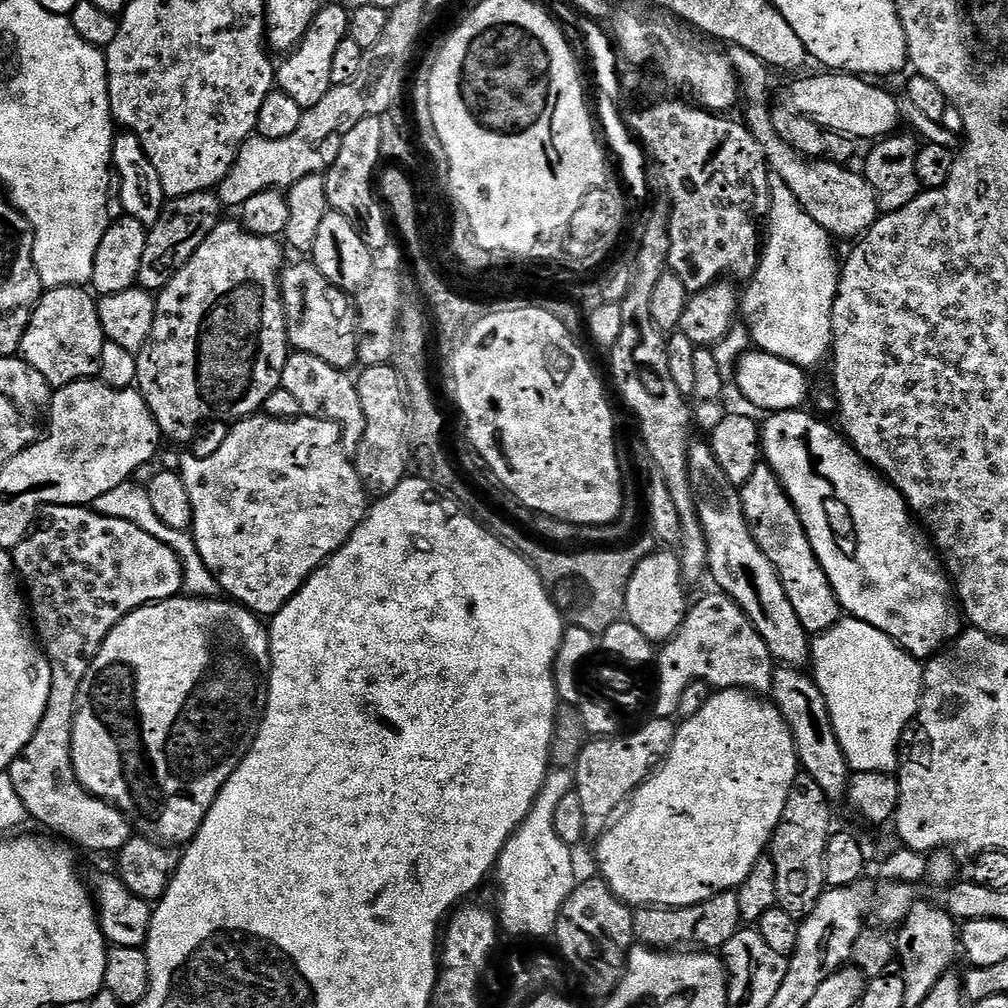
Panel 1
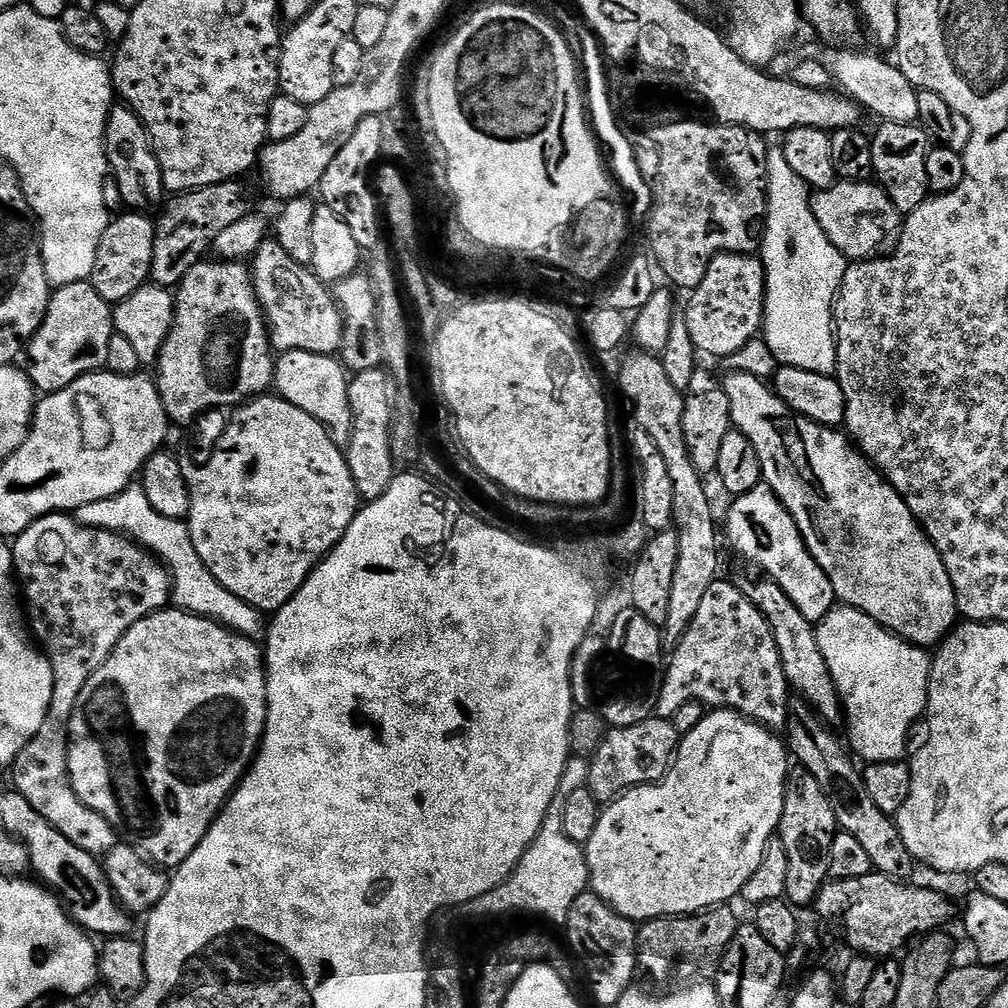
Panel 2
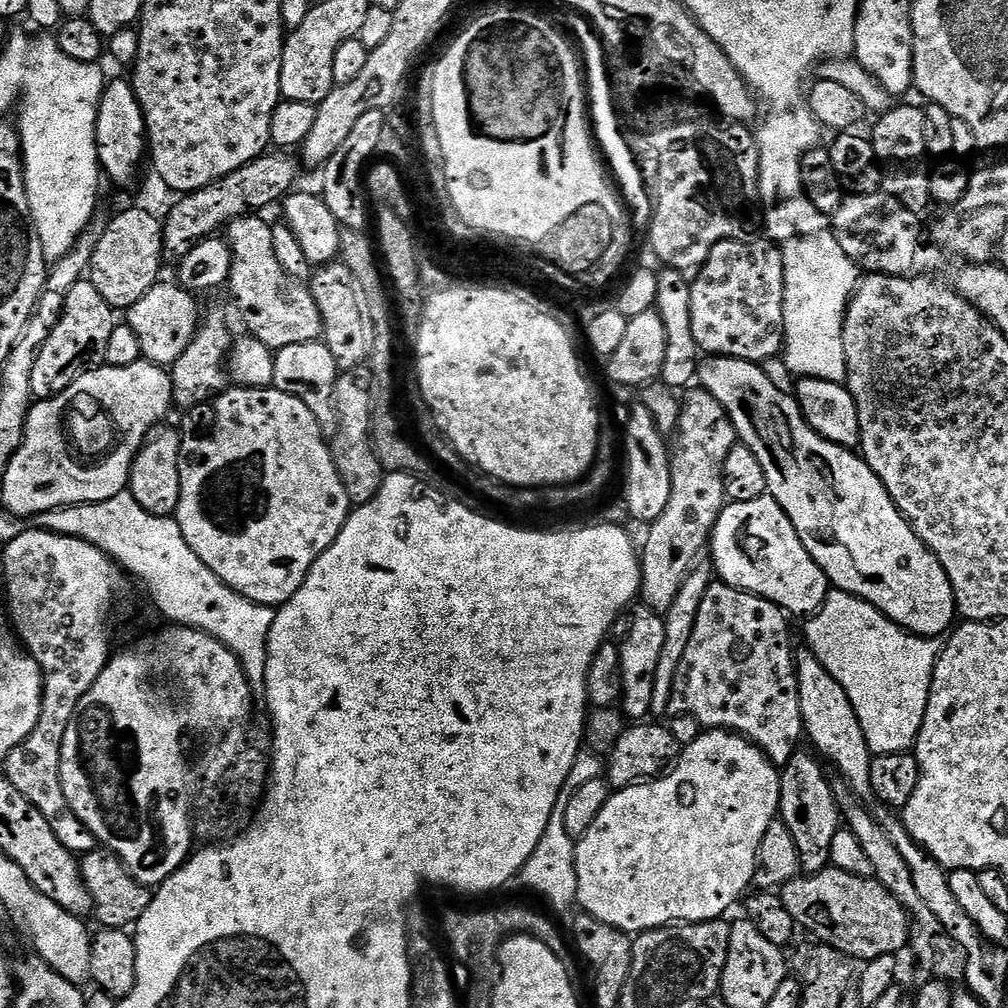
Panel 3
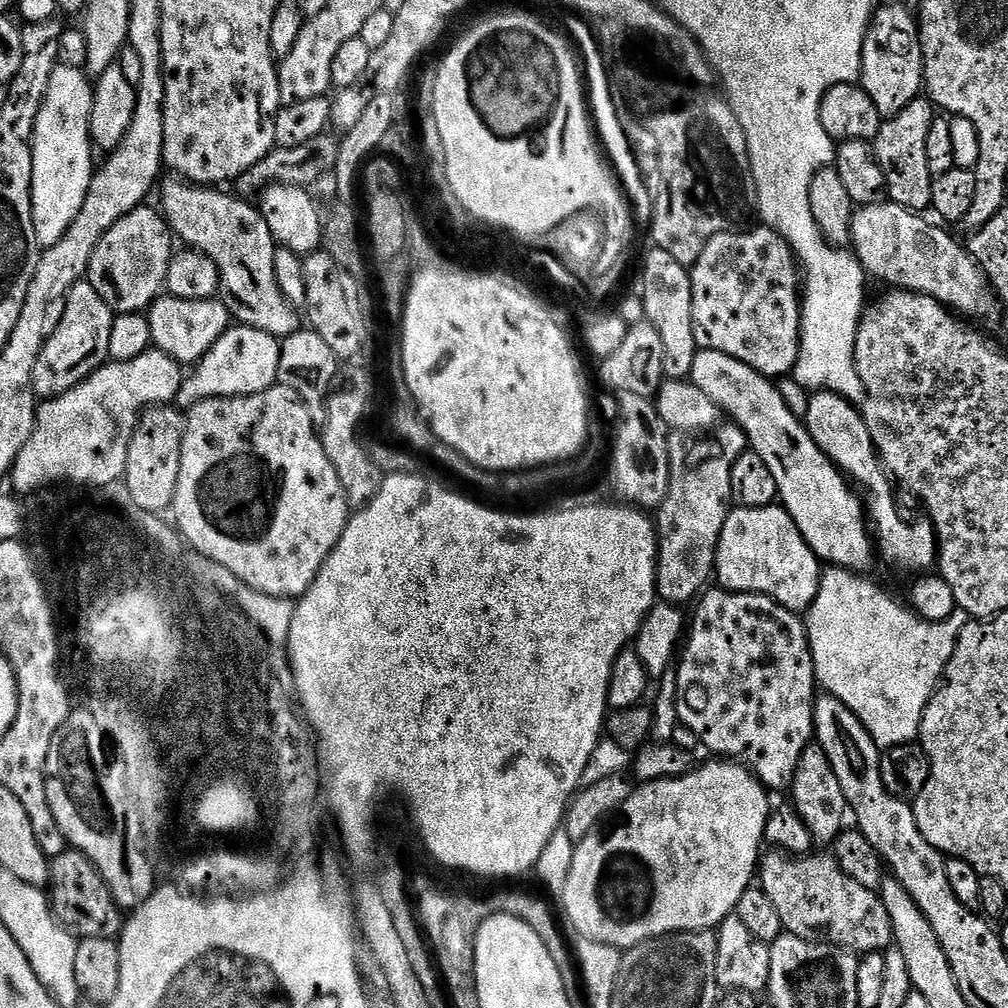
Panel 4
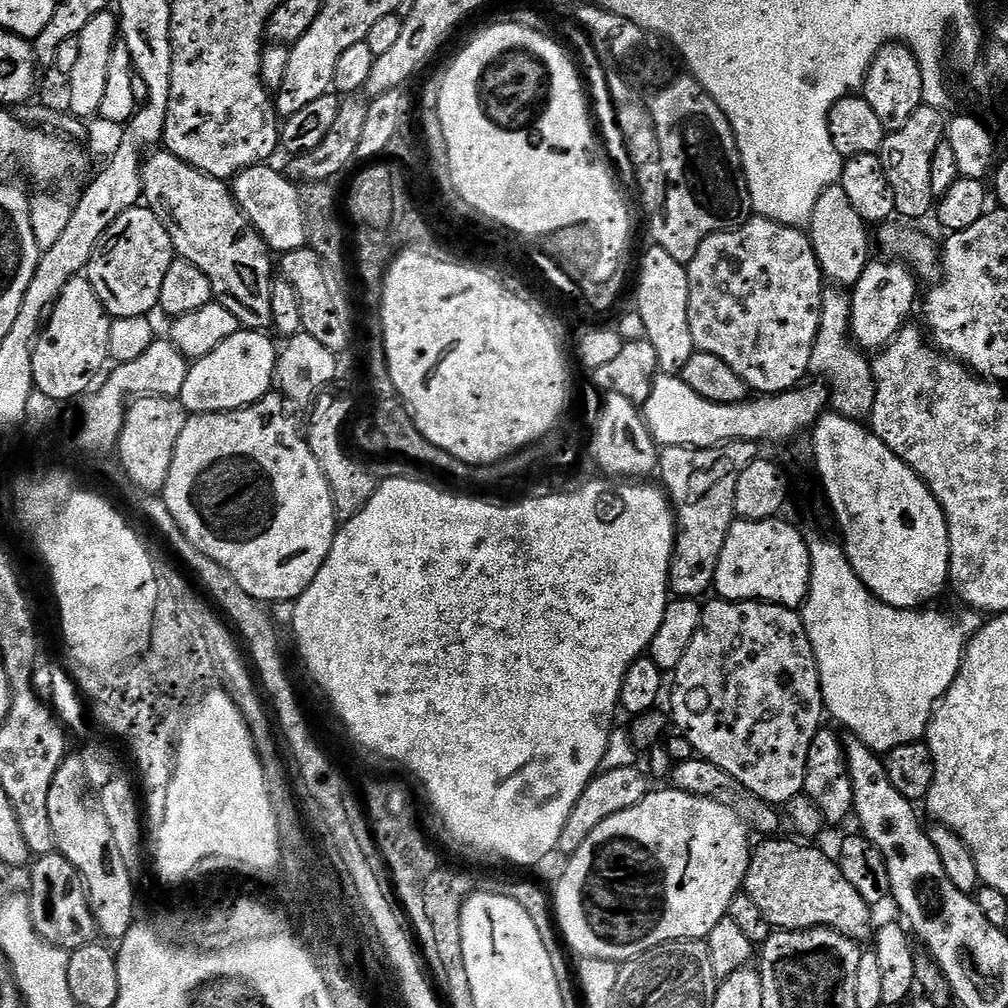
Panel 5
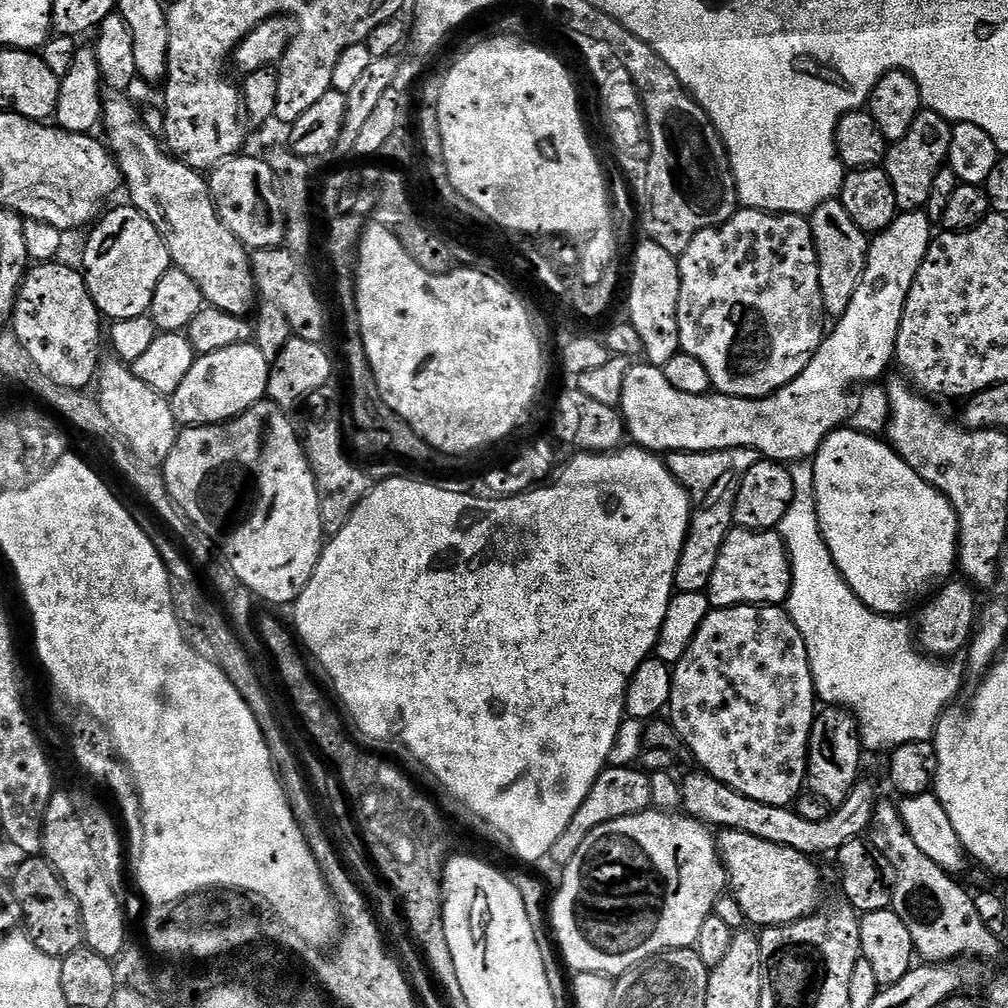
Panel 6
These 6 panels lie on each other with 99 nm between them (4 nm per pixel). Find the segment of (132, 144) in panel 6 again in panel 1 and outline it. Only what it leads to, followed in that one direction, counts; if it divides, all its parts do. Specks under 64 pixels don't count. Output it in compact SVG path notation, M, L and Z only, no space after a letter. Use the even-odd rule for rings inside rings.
M291 264L280 273L280 295L284 298L289 345L297 352L314 354L314 358L322 358L322 362L330 362L335 368L352 370L357 367L360 337L357 321L350 315L349 297L347 300L344 297L347 295L331 284L315 264Z

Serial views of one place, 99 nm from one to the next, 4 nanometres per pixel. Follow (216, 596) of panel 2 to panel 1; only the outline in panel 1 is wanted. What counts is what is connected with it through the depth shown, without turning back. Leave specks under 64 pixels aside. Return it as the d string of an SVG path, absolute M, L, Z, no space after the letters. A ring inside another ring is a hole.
M129 482L122 486L114 486L114 490L102 494L102 498L96 500L94 507L96 511L112 518L122 518L128 522L134 522L136 526L142 526L142 530L146 530L148 534L154 534L156 538L166 542L178 554L178 558L182 562L184 587L191 595L215 597L221 591L220 583L216 581L214 574L206 566L206 562L202 562L202 554L198 554L198 546L192 539L191 531L183 532L166 526L166 522L162 522L162 518L158 518L158 514L154 514L154 505L150 502L150 494L143 483Z

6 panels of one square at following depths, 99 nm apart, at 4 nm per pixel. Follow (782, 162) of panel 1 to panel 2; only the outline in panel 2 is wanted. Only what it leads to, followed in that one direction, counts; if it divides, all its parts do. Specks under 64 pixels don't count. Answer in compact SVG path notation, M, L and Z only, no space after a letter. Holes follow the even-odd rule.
M837 182L830 188L819 189L810 203L814 218L818 218L818 226L822 226L826 238L830 238L849 261L875 257L887 240L888 243L895 241L900 235L902 214L875 182Z

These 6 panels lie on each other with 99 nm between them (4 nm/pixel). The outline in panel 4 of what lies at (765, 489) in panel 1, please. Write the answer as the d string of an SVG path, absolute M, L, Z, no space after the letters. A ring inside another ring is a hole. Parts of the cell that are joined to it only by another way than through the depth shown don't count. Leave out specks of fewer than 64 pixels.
M782 506L733 507L722 526L716 551L715 579L729 592L751 592L777 600L783 608L807 613L820 589L822 562L802 538L794 518Z

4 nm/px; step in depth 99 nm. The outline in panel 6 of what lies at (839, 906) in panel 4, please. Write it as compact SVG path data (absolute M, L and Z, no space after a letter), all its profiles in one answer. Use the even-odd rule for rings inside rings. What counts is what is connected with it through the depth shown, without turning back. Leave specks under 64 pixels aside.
M733 828L721 831L718 836L720 858L728 873L730 895L742 906L742 914L749 925L757 929L777 928L814 916L821 911L824 900L824 880L816 869L817 861L790 846L762 842L754 834Z

